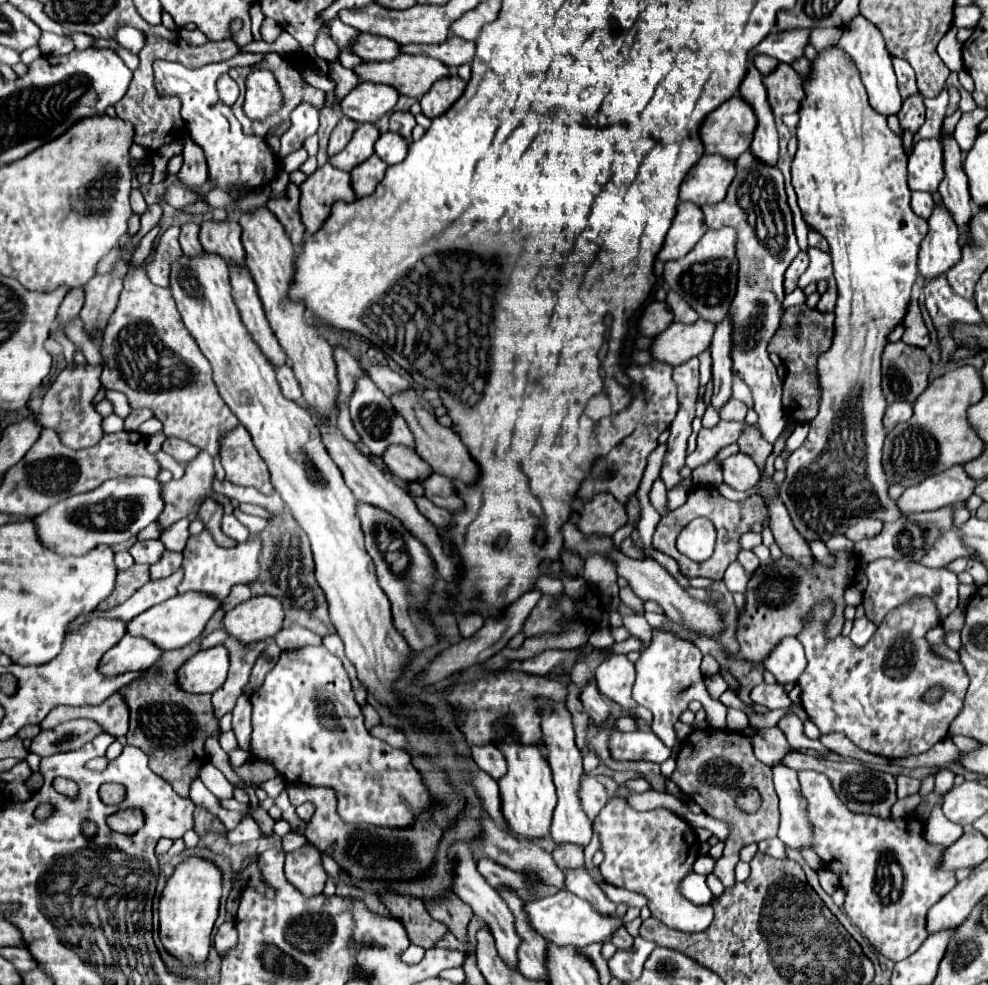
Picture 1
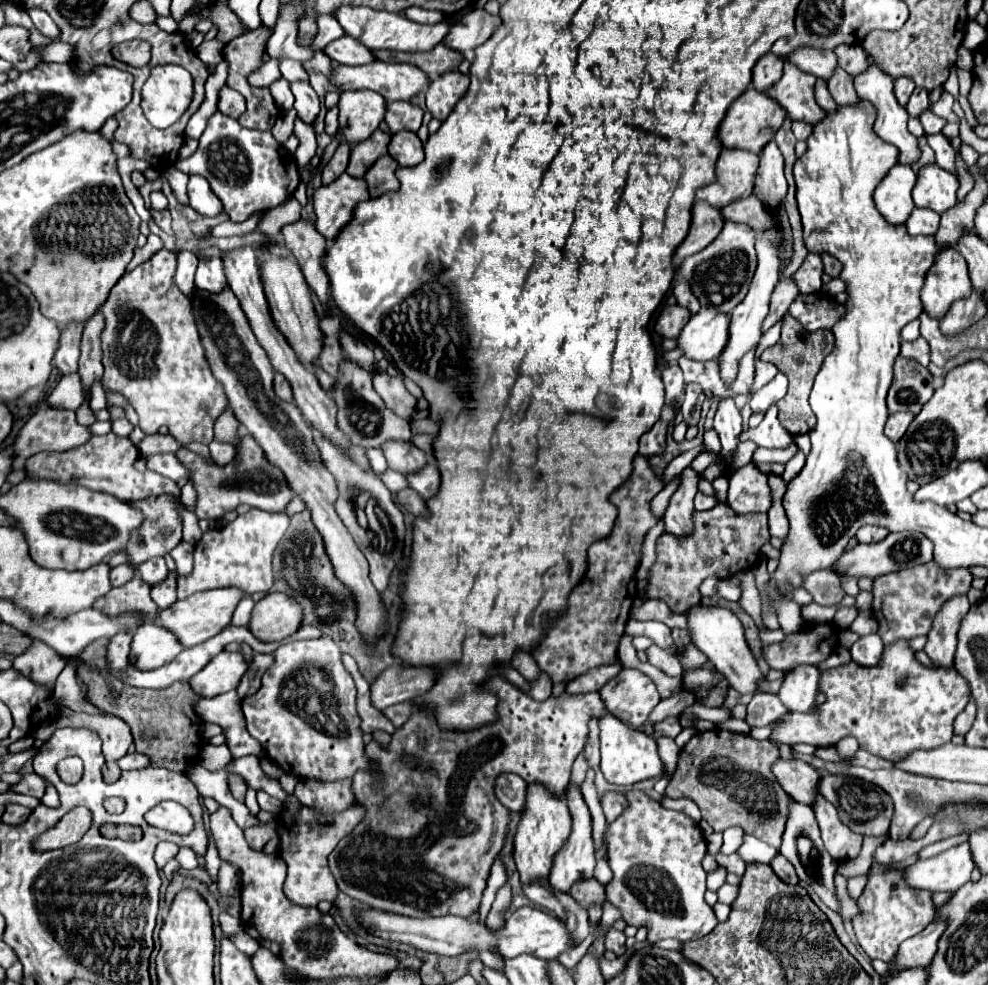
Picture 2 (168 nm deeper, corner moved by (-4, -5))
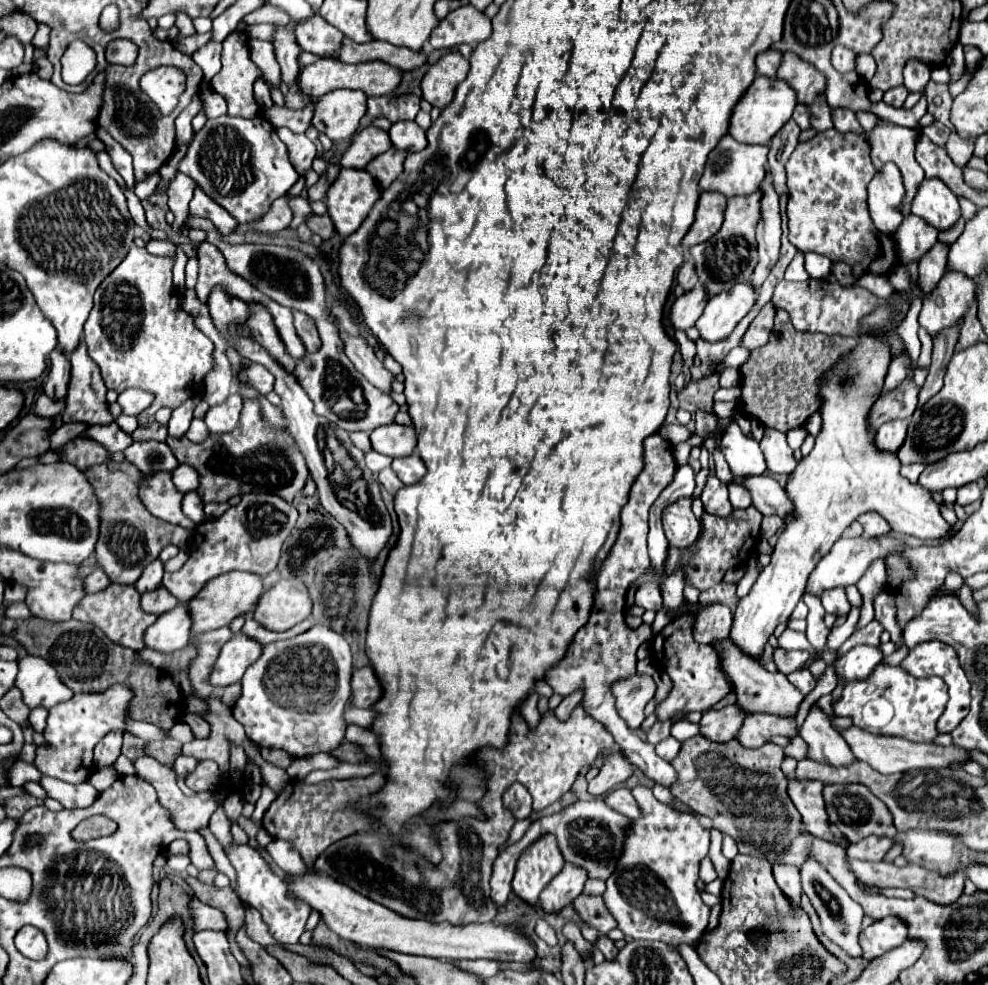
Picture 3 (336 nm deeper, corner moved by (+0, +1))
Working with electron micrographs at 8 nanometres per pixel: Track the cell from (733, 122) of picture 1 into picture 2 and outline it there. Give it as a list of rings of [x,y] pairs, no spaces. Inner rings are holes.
[[[747,89],[727,111],[725,119],[721,121],[719,127],[719,139],[721,145],[725,149],[743,149],[743,151],[751,151],[751,153],[759,153],[777,133],[777,129],[781,127],[783,119],[785,119],[785,111],[765,93],[757,91],[757,89]]]

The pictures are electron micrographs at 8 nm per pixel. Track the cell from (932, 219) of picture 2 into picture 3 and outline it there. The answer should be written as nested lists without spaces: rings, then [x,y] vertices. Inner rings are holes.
[[[909,215],[895,231],[893,241],[897,245],[897,255],[901,255],[901,263],[913,263],[937,243],[937,229],[929,227],[921,217]]]

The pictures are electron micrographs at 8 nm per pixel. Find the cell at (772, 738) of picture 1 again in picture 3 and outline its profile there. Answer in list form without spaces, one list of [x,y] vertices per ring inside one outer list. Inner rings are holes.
[[[789,779],[789,797],[793,799],[797,811],[803,817],[803,827],[811,835],[835,843],[833,833],[829,831],[829,815],[823,801],[823,785],[817,781],[799,781]]]

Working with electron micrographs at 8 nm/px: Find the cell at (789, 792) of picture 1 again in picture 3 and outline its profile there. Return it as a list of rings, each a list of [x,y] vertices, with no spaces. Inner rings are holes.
[[[807,859],[801,867],[801,883],[805,895],[811,899],[813,909],[817,911],[821,919],[821,931],[823,935],[839,945],[849,957],[859,957],[861,947],[859,947],[859,935],[861,935],[861,921],[863,921],[863,909],[859,903],[855,903],[841,885],[835,883],[835,879],[813,859]]]

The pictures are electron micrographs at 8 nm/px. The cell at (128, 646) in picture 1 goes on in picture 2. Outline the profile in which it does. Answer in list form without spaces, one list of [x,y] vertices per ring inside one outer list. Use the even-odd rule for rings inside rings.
[[[147,623],[147,625],[141,625],[133,635],[129,661],[135,669],[141,669],[141,671],[159,669],[161,665],[173,661],[181,651],[183,647],[169,631]]]

